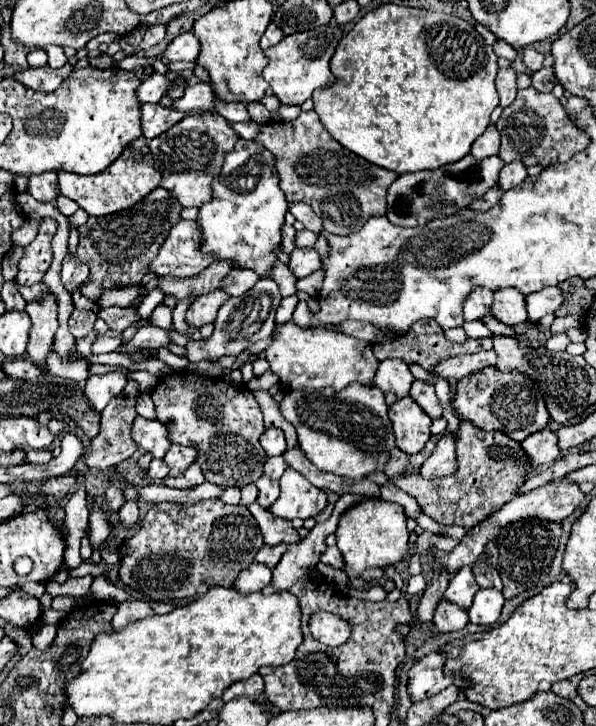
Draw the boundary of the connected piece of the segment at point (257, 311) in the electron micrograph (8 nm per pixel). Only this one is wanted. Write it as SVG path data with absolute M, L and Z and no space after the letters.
M268 278L268 280L258 280L258 284L254 284L252 292L246 292L244 296L238 298L228 298L220 310L218 310L218 318L216 318L216 328L214 334L208 340L192 340L184 346L184 356L192 362L198 364L200 360L216 360L220 356L238 356L240 352L244 352L250 344L254 344L260 338L268 338L276 326L274 322L274 314L276 308L280 304L282 296L278 290L278 284Z

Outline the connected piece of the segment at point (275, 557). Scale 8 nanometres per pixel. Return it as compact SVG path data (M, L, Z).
M278 544L278 546L262 546L260 552L256 554L256 562L264 564L264 566L268 566L268 568L274 568L274 566L280 562L282 554L286 552L286 548L288 548L286 544Z

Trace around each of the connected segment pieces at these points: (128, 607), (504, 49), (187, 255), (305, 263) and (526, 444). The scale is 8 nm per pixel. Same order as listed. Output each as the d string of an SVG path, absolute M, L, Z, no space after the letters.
M126 598L124 602L118 604L118 612L114 614L112 628L114 628L114 630L122 630L122 628L128 626L130 622L148 618L148 616L152 616L152 614L154 614L154 610L152 610L152 606L150 606L148 602L136 600L136 598Z
M498 40L498 42L494 44L494 52L496 52L498 56L506 58L508 62L514 62L514 60L516 60L516 56L518 56L518 52L516 52L510 44L506 44L506 42L502 42L502 40Z
M180 220L164 244L156 260L152 260L150 272L156 276L172 276L172 278L190 278L198 276L204 268L208 268L214 258L210 254L198 250L200 246L200 230L192 220Z
M294 248L290 254L288 268L292 270L292 274L296 278L310 276L312 272L316 272L320 268L320 256L314 248Z
M544 428L544 430L528 436L522 442L522 448L528 454L532 466L552 464L560 456L560 448L556 444L556 432L550 428Z

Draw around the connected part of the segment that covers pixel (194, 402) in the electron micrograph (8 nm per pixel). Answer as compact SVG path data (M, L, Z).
M190 370L164 376L152 390L156 404L156 420L168 428L168 438L174 444L194 446L208 482L226 486L246 486L262 476L266 452L260 446L260 436L266 430L260 406L248 386L230 384L222 378L202 378Z

